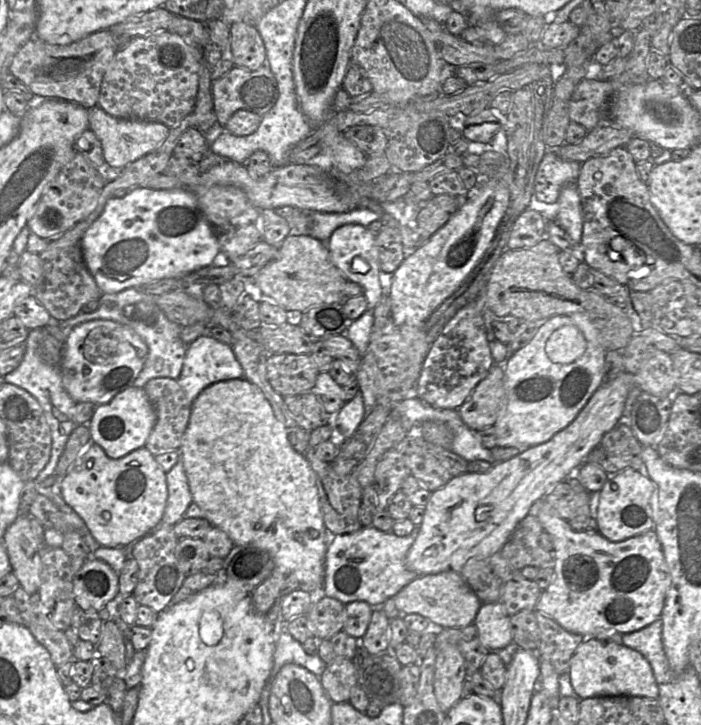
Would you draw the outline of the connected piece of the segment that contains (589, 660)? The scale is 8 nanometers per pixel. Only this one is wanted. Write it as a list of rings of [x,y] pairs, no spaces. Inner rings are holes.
[[[585,637],[570,660],[570,681],[579,699],[595,696],[636,696],[658,699],[659,689],[648,660],[622,644],[602,644]]]

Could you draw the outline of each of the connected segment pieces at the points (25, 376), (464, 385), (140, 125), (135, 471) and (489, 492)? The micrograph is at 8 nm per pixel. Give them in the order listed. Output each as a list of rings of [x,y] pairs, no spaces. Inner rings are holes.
[[[43,327],[31,329],[25,341],[25,354],[20,365],[4,377],[5,383],[17,385],[31,395],[33,395],[43,408],[47,422],[50,427],[52,437],[51,456],[44,467],[34,480],[35,483],[43,483],[44,480],[54,473],[59,458],[65,448],[68,438],[72,431],[78,426],[75,421],[76,402],[69,396],[62,383],[62,370],[60,367],[53,367],[38,356],[38,344],[42,339]]]
[[[473,300],[456,312],[431,344],[417,381],[417,396],[435,408],[458,410],[493,365],[483,313]]]
[[[99,106],[88,110],[89,129],[100,140],[104,159],[112,167],[125,168],[130,163],[153,152],[164,142],[170,132],[170,128],[160,122],[116,118],[107,114]]]
[[[91,442],[63,478],[61,496],[84,520],[101,546],[125,547],[150,533],[161,521],[168,498],[166,474],[156,462],[155,456],[145,447],[122,458],[112,459],[99,445]]]
[[[623,371],[612,380],[603,382],[576,418],[547,442],[530,447],[509,460],[494,463],[488,472],[467,471],[453,476],[446,485],[433,491],[425,507],[418,536],[407,553],[407,567],[418,575],[446,571],[460,573],[469,559],[486,558],[501,551],[519,522],[529,514],[534,503],[542,501],[552,487],[576,471],[604,434],[619,422],[624,422],[621,421],[622,411],[628,393],[634,385],[636,375]]]

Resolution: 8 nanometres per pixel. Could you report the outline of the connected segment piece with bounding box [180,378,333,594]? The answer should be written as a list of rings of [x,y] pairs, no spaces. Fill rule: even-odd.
[[[246,378],[219,381],[205,388],[195,399],[191,406],[191,415],[188,427],[182,439],[180,455],[188,478],[193,501],[204,512],[205,517],[212,526],[223,530],[237,545],[252,545],[267,551],[273,558],[275,568],[283,571],[285,575],[294,575],[303,589],[312,594],[321,594],[324,581],[324,567],[327,548],[330,544],[331,534],[324,525],[316,474],[306,458],[296,452],[287,438],[287,428],[274,415],[274,412],[259,387]]]

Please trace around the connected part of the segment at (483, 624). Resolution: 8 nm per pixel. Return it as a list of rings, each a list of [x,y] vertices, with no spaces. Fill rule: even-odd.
[[[498,602],[483,603],[475,617],[481,643],[489,650],[505,648],[513,642],[511,616]]]

